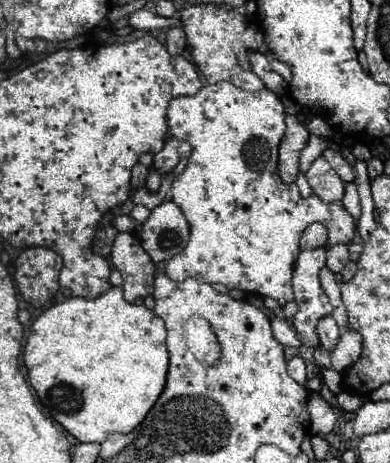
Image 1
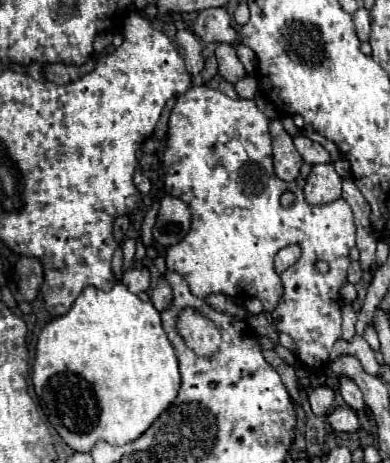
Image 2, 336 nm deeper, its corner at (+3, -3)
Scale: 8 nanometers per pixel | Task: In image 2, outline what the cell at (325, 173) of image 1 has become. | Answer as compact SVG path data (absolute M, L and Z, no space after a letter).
M333 164L313 166L305 184L305 200L313 206L327 204L341 198L341 178L337 176Z

